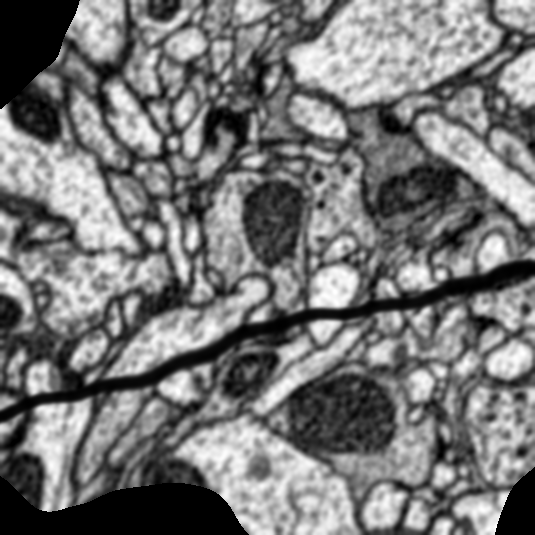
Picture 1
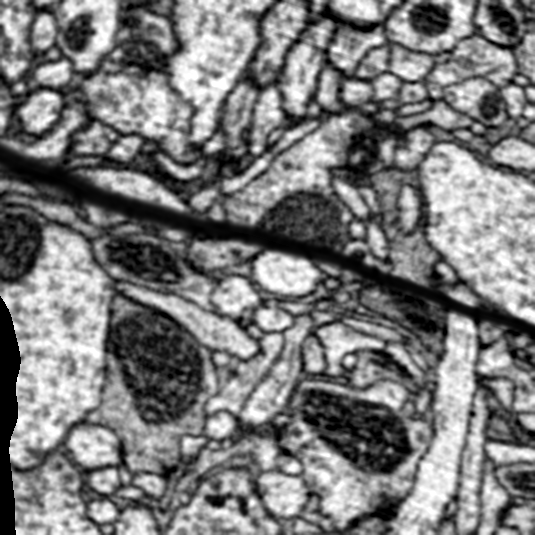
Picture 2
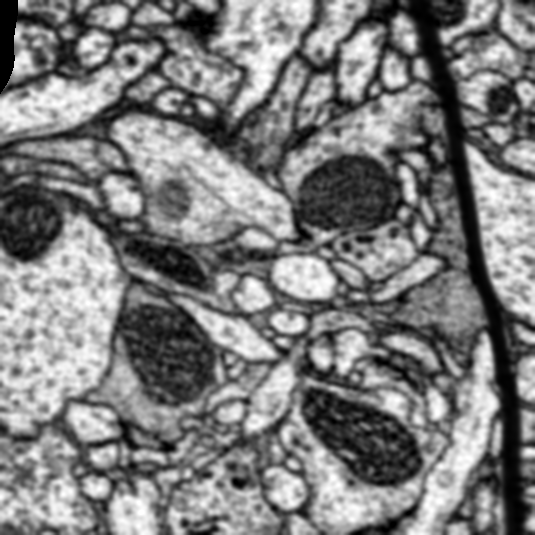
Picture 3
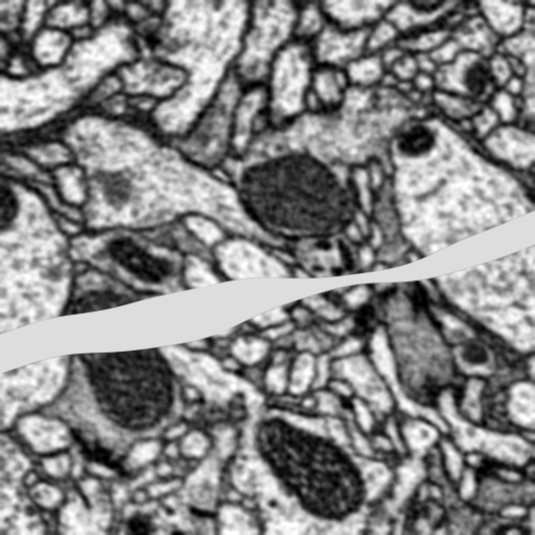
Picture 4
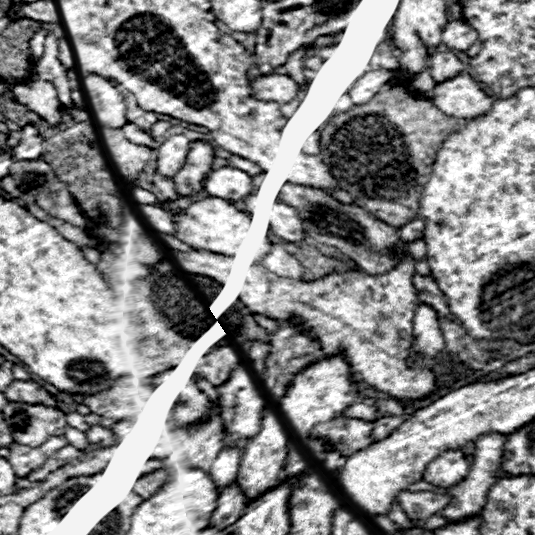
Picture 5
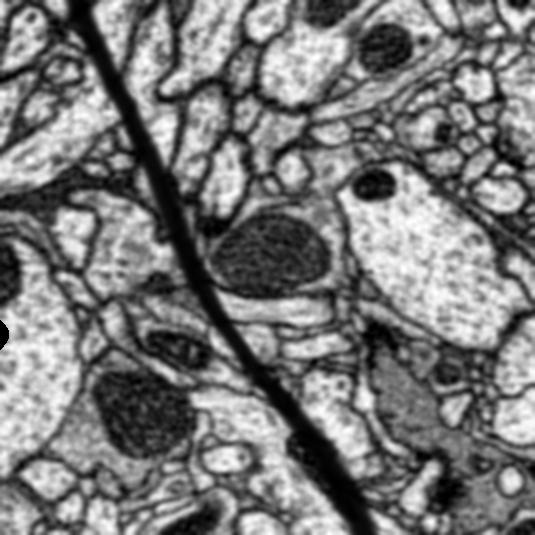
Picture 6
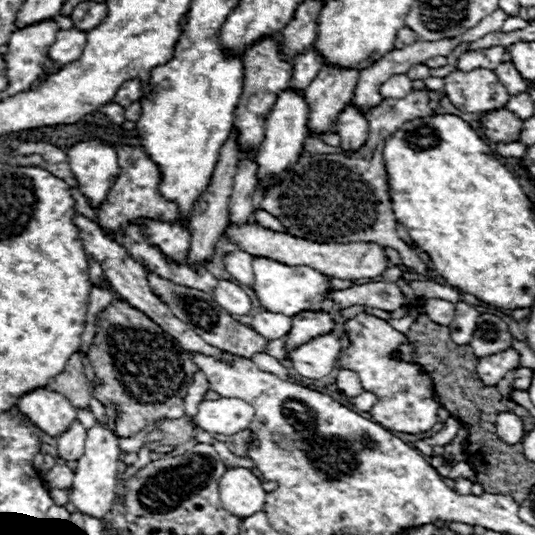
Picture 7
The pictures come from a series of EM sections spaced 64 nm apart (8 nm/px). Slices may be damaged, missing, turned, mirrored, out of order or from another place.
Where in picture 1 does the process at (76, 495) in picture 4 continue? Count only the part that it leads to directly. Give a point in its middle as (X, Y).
(491, 518)

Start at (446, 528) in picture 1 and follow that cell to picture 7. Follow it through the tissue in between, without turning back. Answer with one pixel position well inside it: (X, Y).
(59, 477)

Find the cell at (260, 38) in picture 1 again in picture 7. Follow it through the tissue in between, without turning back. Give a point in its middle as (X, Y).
(502, 127)

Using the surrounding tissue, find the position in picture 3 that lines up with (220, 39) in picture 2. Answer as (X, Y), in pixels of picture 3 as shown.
(280, 5)

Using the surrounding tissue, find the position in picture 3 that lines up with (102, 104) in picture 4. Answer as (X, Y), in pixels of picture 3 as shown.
(151, 103)

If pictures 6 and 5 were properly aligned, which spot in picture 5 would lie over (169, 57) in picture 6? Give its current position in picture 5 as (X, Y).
(301, 504)

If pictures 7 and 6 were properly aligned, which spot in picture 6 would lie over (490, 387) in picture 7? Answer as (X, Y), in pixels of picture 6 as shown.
(455, 426)

